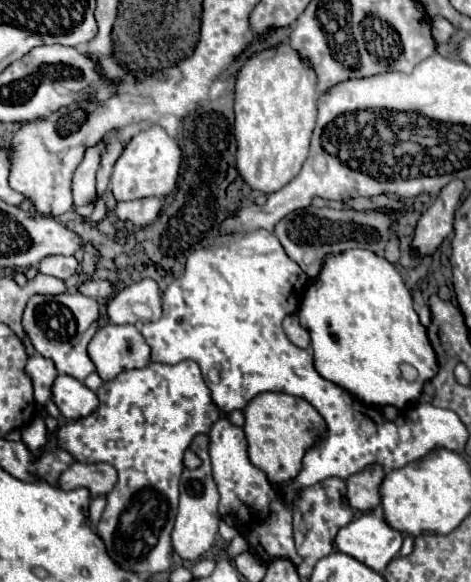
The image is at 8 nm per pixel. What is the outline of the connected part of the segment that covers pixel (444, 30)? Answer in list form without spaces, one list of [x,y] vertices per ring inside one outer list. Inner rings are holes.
[[[435,17],[435,19],[431,19],[431,21],[433,21],[433,23],[431,23],[433,39],[435,39],[437,43],[447,43],[447,41],[453,37],[455,27],[453,27],[447,19],[443,19],[443,17]]]

